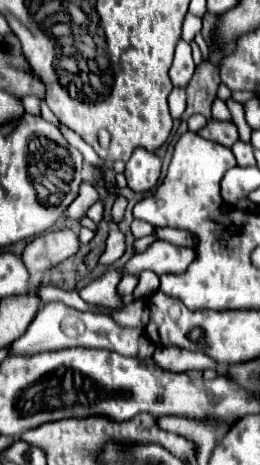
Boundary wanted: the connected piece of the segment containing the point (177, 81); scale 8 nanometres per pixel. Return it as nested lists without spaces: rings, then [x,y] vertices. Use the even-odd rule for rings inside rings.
[[[180,40],[178,46],[176,46],[176,52],[174,52],[174,62],[172,62],[172,68],[170,68],[170,80],[176,88],[186,88],[192,74],[194,74],[194,62],[192,62],[192,50],[190,50],[190,44]]]

